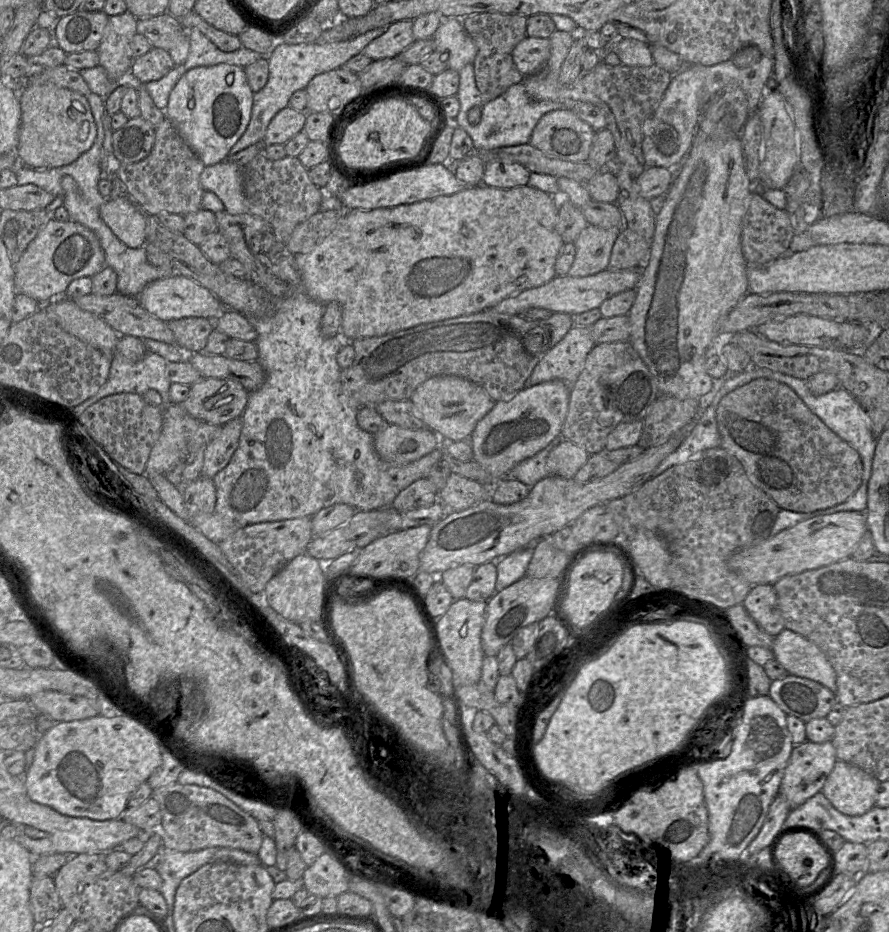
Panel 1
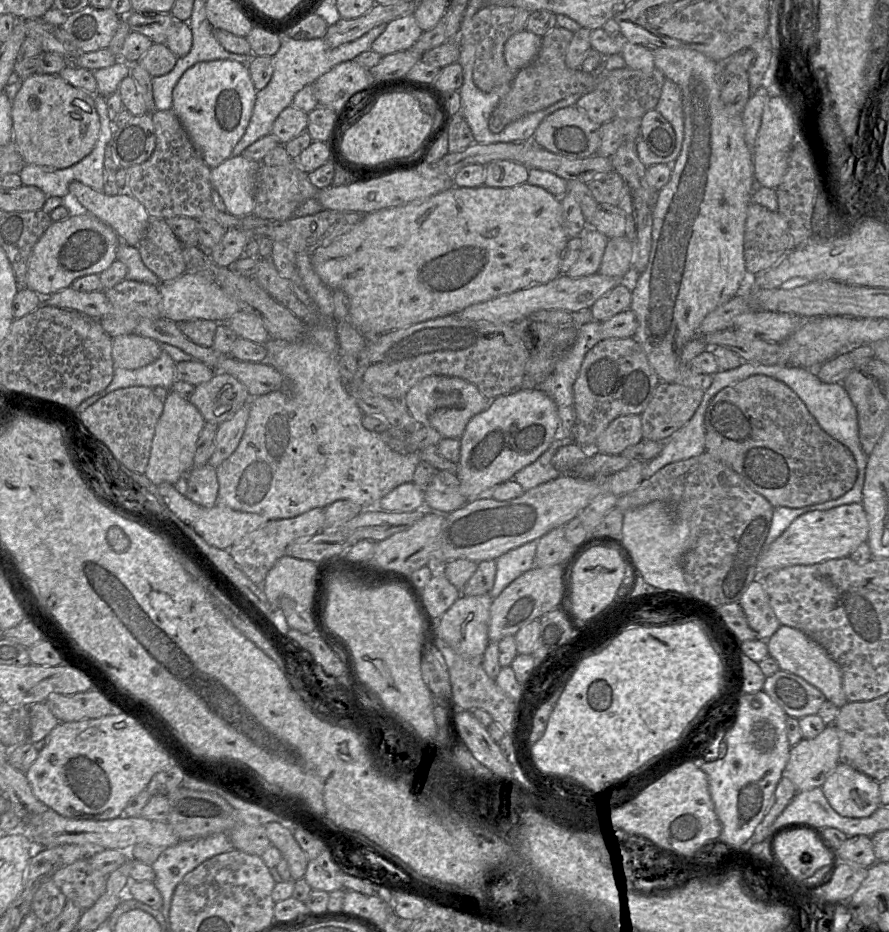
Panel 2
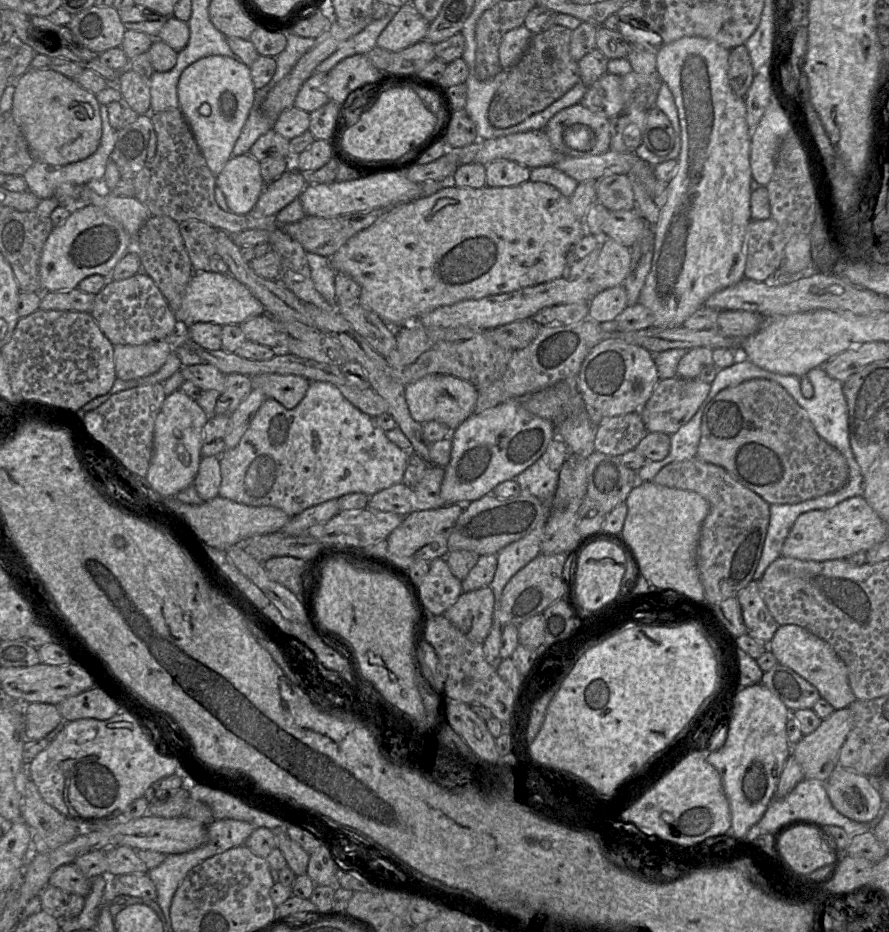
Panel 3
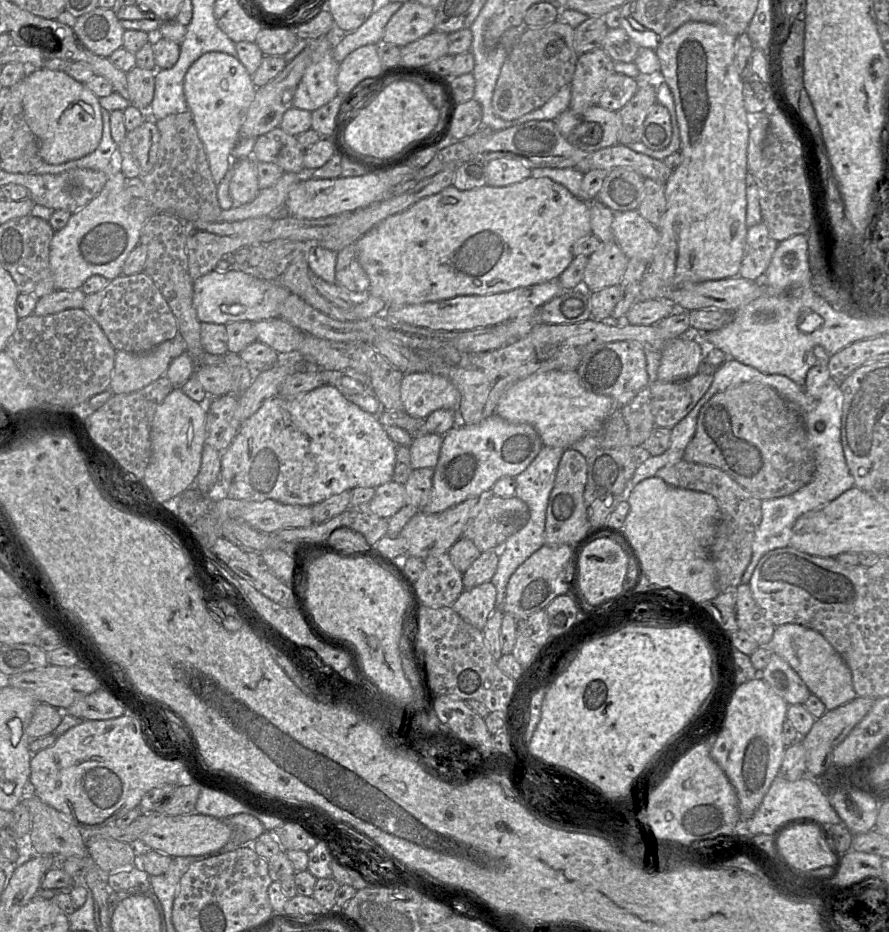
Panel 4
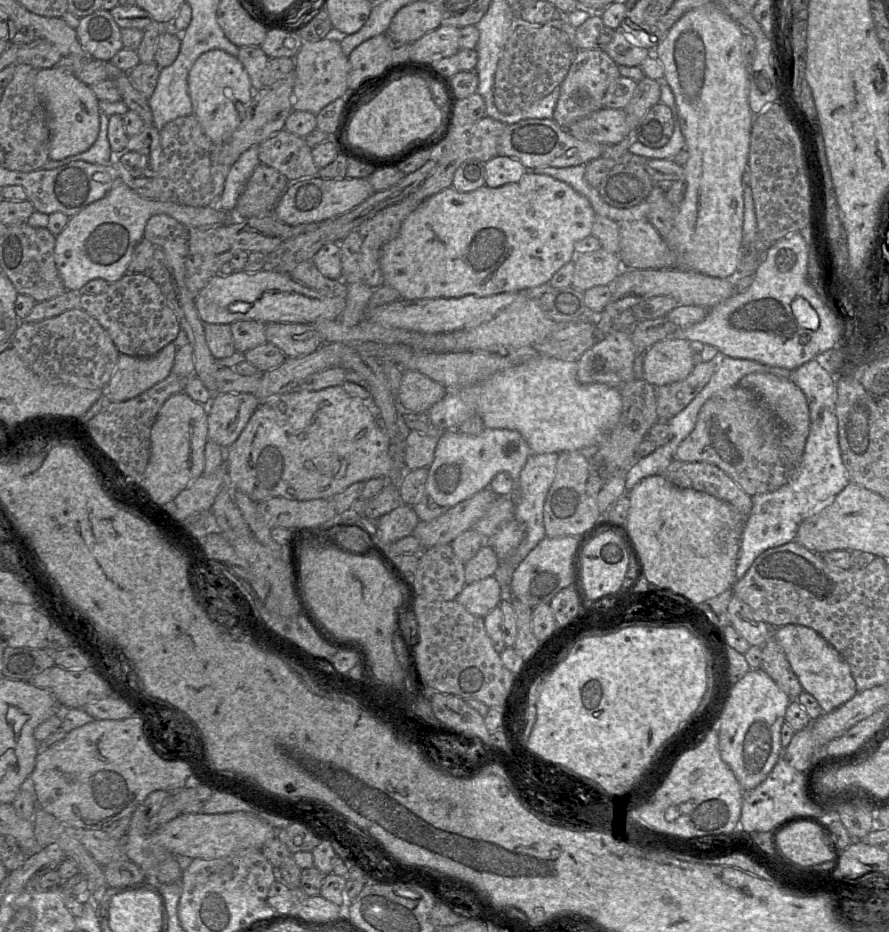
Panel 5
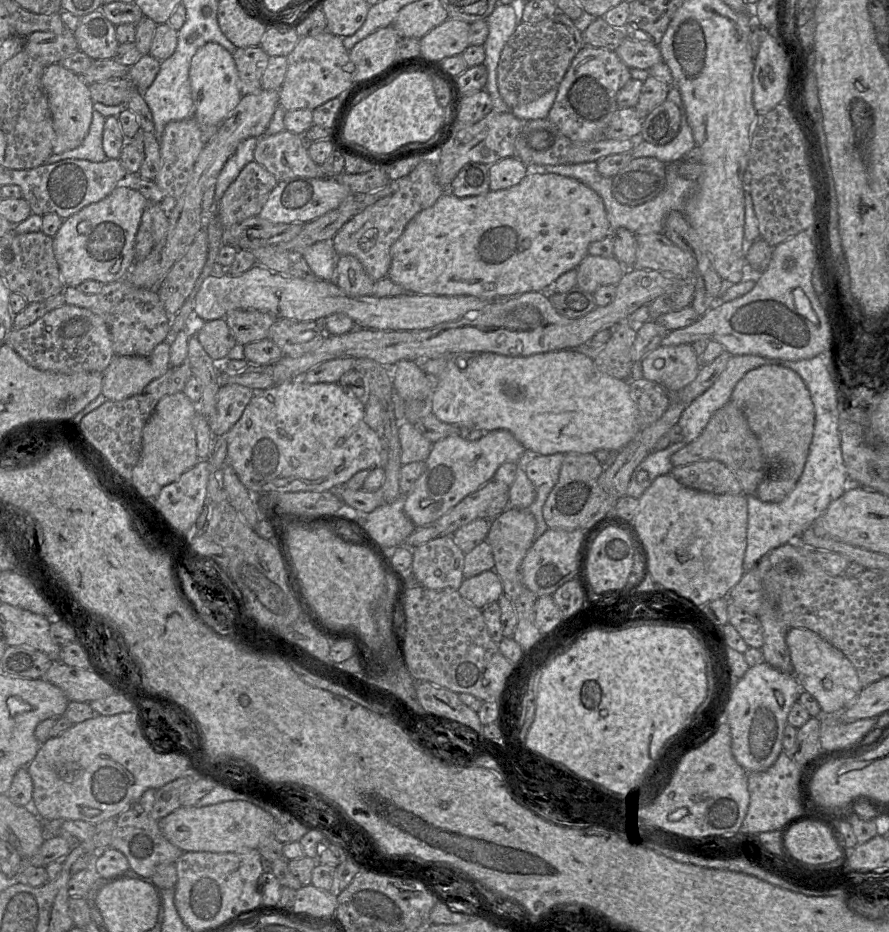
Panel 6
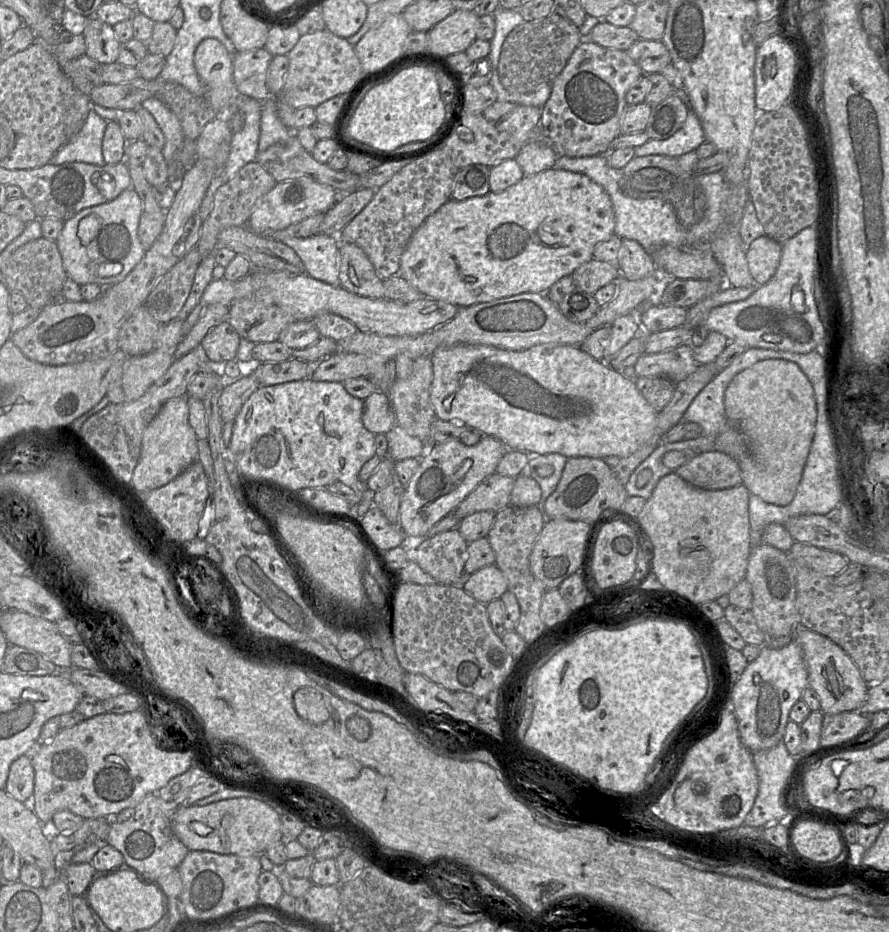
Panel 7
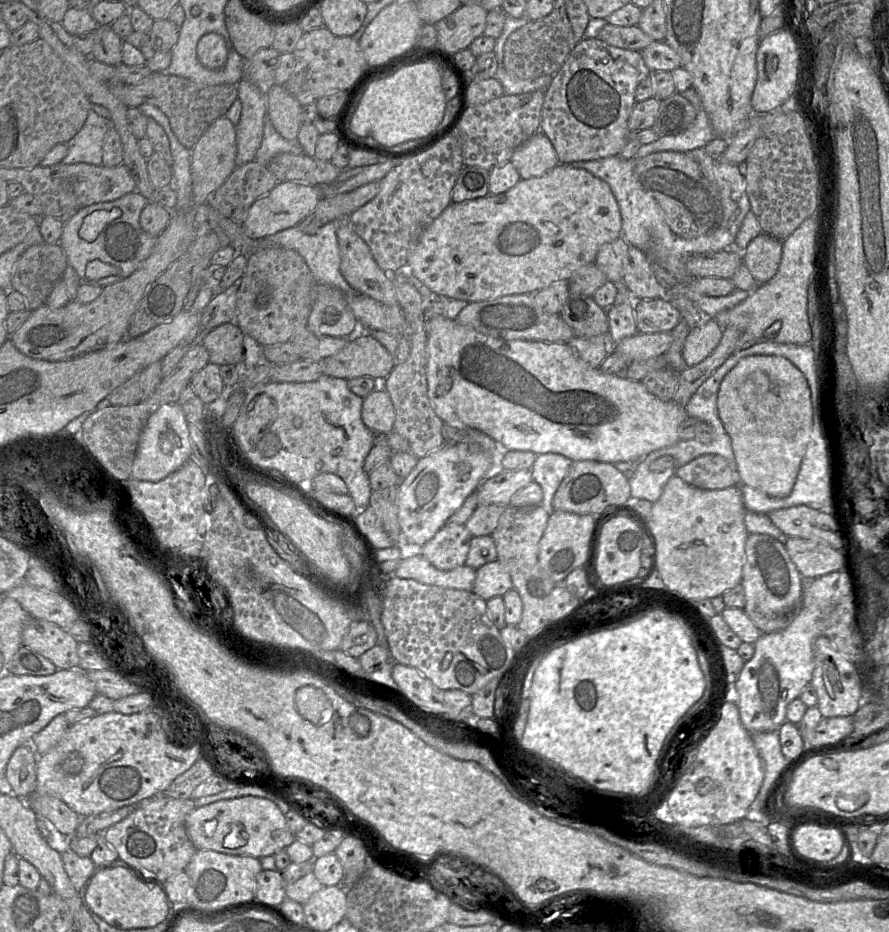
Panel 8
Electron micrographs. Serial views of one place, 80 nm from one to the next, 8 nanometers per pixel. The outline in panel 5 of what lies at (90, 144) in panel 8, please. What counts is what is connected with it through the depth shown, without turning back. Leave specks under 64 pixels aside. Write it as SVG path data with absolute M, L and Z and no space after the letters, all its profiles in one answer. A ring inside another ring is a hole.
M99 110L100 129L97 140L95 143L85 152L68 156L61 160L47 160L42 169L53 169L59 166L68 164L73 161L85 161L90 164L108 165L115 162L115 155L111 150L109 140L107 137L108 121L107 116L103 111Z

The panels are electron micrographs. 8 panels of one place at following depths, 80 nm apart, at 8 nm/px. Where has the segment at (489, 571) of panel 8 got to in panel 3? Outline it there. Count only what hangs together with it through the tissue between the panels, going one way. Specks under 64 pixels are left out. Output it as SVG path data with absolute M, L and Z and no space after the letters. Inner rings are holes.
M485 586L462 592L443 615L469 639L483 643L491 630L495 607L494 592Z

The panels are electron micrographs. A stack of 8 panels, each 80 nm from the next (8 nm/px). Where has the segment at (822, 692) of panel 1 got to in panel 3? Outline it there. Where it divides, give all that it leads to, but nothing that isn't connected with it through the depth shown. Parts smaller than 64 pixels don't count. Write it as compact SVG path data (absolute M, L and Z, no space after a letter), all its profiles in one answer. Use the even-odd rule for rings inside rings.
M780 663L763 673L761 683L770 689L790 711L812 708L821 697L815 686Z

